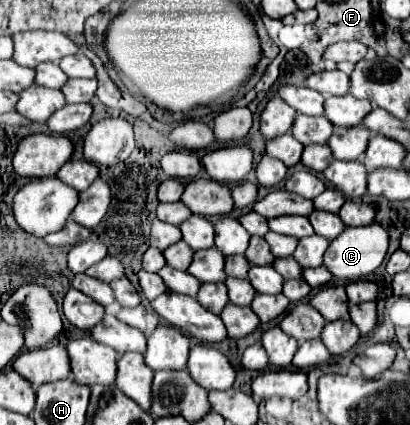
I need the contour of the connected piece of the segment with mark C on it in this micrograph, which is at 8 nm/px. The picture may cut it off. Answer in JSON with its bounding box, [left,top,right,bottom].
[324,223,388,281]

